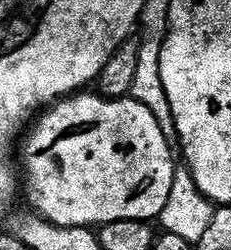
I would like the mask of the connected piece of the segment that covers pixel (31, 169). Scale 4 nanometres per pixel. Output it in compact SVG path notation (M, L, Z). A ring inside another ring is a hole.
M75 94L57 106L47 107L25 133L21 175L24 177L24 196L26 192L34 207L31 209L61 228L93 229L121 220L157 221L172 191L176 167L175 153L164 138L164 130L160 130L160 122L156 122L148 106L132 98L108 100L97 94L86 95Z

